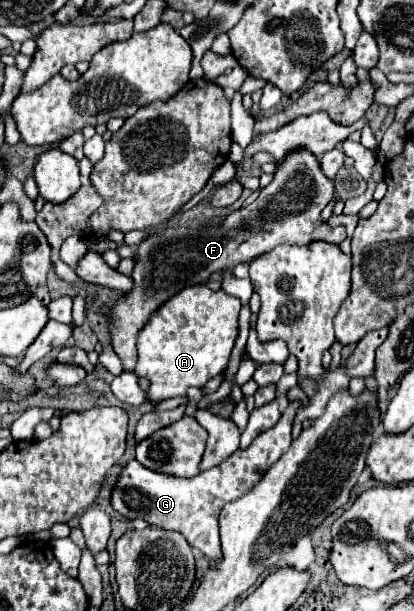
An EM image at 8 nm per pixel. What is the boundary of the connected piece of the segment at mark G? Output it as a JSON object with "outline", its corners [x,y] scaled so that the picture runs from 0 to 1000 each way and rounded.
{"outline":[[[691,669],[657,702],[623,712],[609,728],[589,738],[560,741],[546,755],[522,761],[517,768],[488,771],[473,781],[435,784],[435,781],[391,781],[391,774],[367,774],[362,768],[333,761],[333,755],[309,755],[280,784],[271,800],[266,827],[304,849],[348,849],[372,863],[415,866],[449,879],[449,885],[488,902],[507,918],[527,918],[531,912],[531,879],[527,879],[527,840],[546,820],[585,813],[599,807],[614,791],[633,784],[633,774],[700,732],[700,705],[705,705],[710,669]]]}

